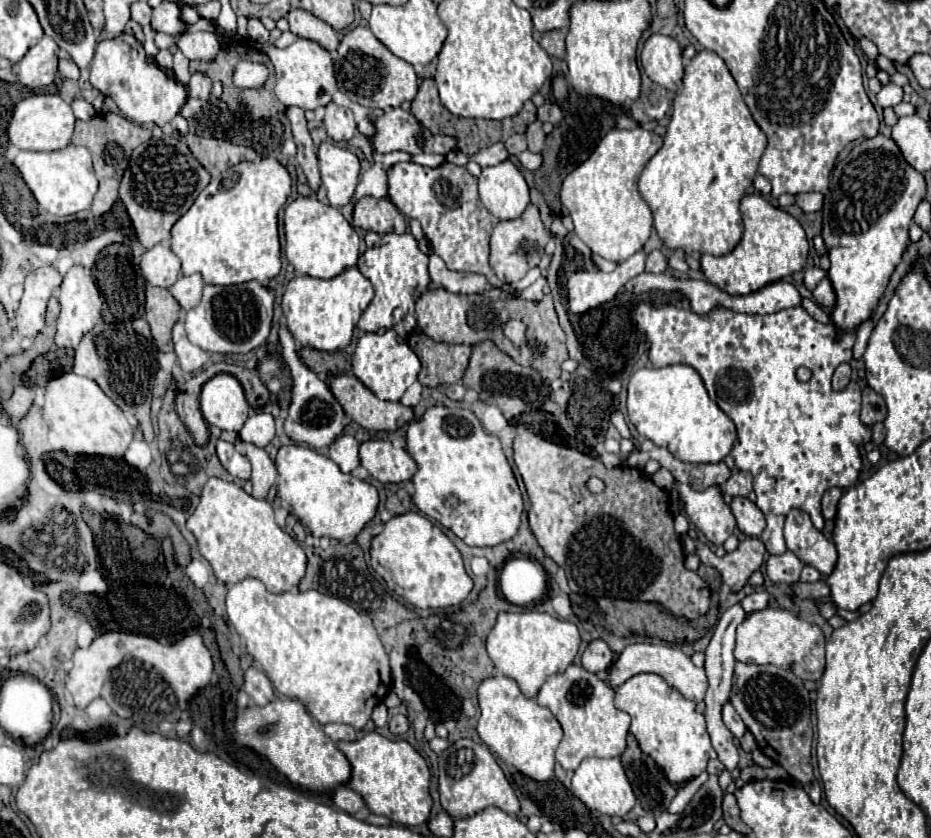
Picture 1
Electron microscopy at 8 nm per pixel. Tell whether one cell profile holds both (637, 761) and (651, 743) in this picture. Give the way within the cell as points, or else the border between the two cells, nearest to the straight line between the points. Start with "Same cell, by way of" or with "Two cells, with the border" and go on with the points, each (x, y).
Two cells, with the border (630, 733), (637, 739), (639, 748), (658, 764), (665, 778), (672, 785), (677, 786)

